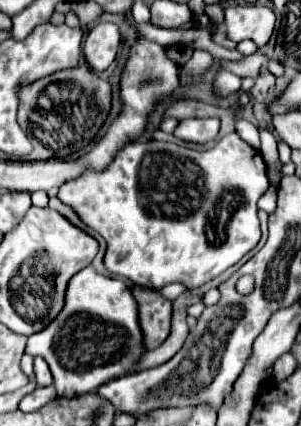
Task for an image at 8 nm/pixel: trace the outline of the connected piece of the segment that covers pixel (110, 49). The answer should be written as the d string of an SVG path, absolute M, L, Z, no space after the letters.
M114 23L96 25L82 47L82 59L94 73L102 73L110 67L120 47L120 31Z

